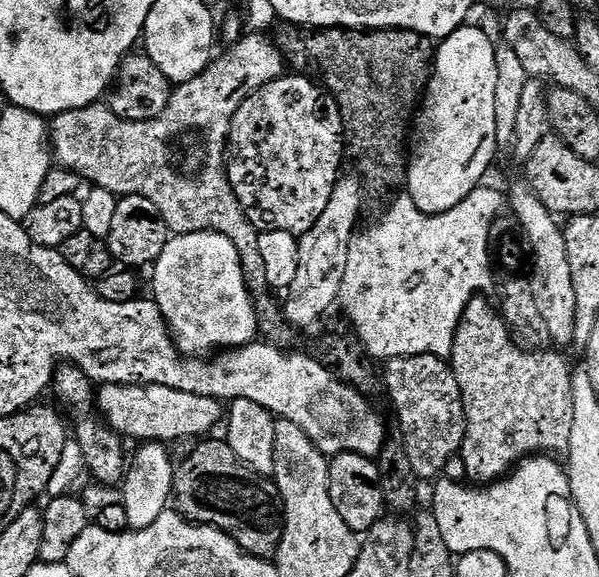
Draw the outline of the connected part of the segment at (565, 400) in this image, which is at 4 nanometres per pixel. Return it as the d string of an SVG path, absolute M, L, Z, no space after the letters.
M485 296L474 297L464 311L454 336L454 347L448 364L460 383L460 395L466 416L466 434L461 457L467 475L474 483L493 483L509 474L519 461L531 455L565 455L572 439L572 391L574 373L558 353L527 351L514 340L501 312L485 301Z

